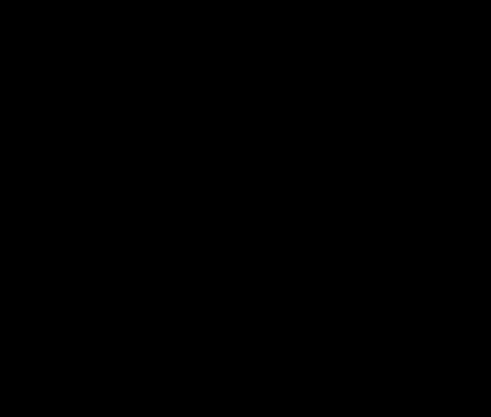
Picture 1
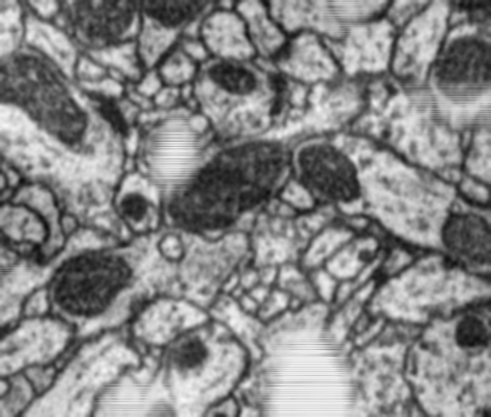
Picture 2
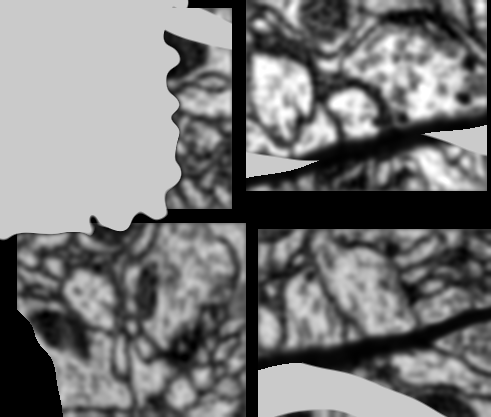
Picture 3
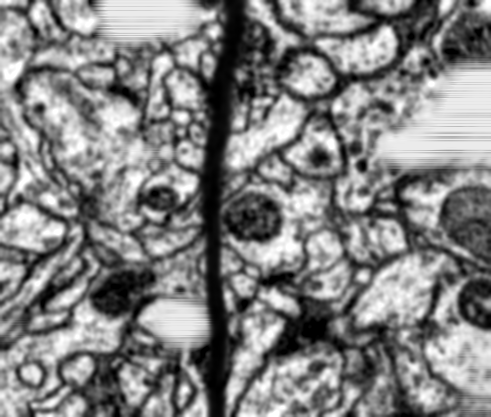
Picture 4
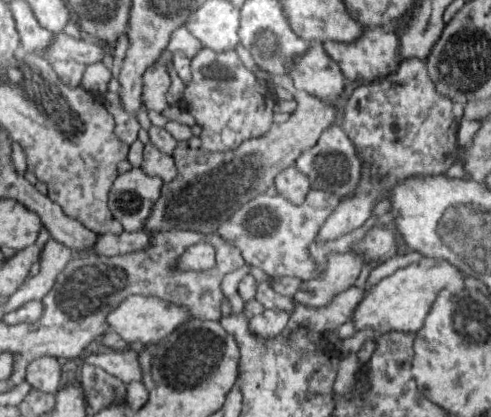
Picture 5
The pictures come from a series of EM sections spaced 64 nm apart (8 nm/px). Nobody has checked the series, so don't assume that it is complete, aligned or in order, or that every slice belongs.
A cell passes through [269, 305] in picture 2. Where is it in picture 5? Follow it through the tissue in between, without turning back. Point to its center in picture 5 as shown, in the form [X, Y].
[270, 326]

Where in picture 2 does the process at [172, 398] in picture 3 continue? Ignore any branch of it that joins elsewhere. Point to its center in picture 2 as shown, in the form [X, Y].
[178, 68]

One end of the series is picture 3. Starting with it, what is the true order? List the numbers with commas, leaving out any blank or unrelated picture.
3, 4, 5, 2

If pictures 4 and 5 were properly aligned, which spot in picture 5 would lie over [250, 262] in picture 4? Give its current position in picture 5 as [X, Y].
[252, 267]

